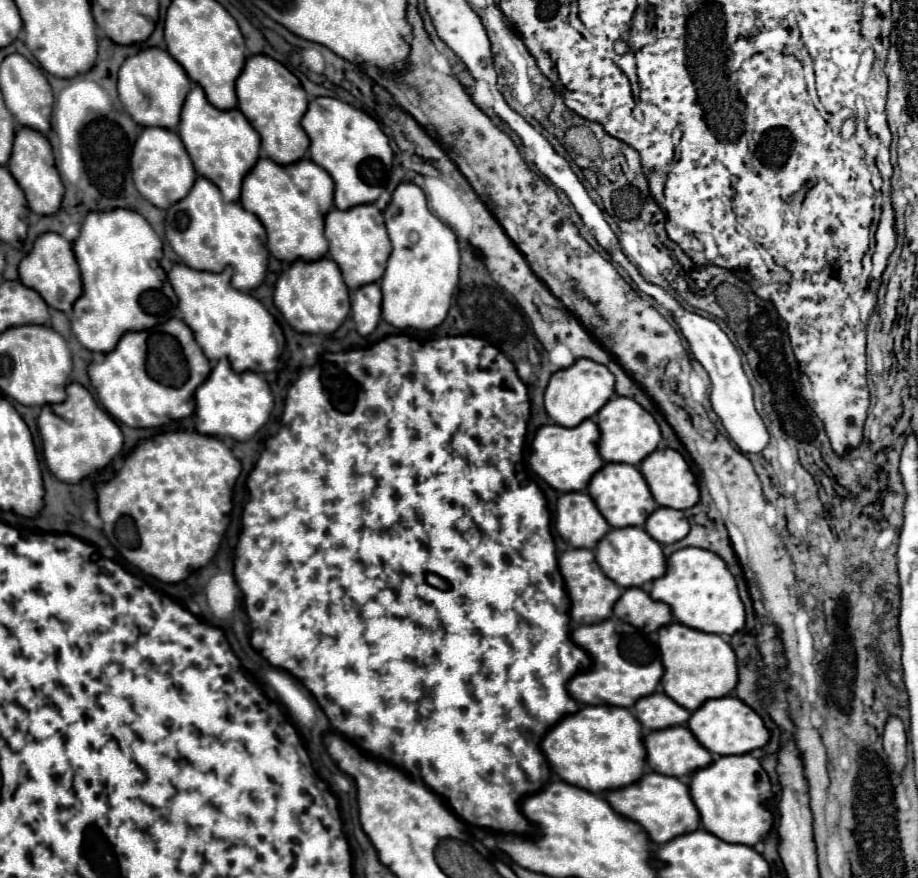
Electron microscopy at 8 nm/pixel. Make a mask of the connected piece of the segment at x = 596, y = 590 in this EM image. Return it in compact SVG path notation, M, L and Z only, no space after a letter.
M579 548L565 550L559 558L559 570L561 570L565 586L567 586L567 594L571 600L569 616L575 626L595 624L595 622L607 620L611 616L611 606L617 602L621 588L601 572L591 550L579 550Z

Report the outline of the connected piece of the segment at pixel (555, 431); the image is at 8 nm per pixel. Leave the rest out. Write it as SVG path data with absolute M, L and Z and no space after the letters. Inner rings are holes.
M583 420L575 428L565 428L557 424L541 426L531 444L533 452L529 456L529 466L539 478L543 478L551 488L559 492L585 490L587 482L591 480L591 474L595 474L603 466L603 460L599 458L597 450L597 440L599 428L593 420Z

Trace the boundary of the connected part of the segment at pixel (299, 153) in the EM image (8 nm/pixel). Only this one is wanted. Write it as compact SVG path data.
M265 54L249 56L241 76L235 82L239 110L247 114L247 120L261 136L261 154L279 162L291 164L303 158L309 150L309 138L301 128L301 118L307 110L307 92L297 76L293 76L283 64Z

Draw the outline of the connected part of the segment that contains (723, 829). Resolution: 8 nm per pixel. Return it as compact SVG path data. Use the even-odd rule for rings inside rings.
M751 754L721 756L709 766L699 768L691 774L689 792L701 814L701 826L725 842L753 846L763 840L773 826L773 814L763 806L765 800L773 796L771 782L759 760Z

